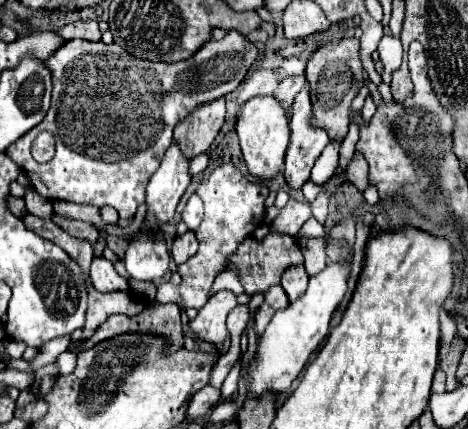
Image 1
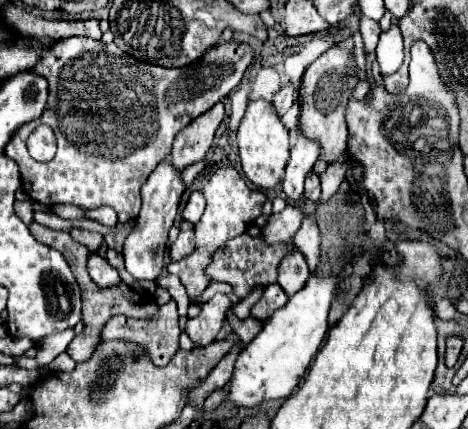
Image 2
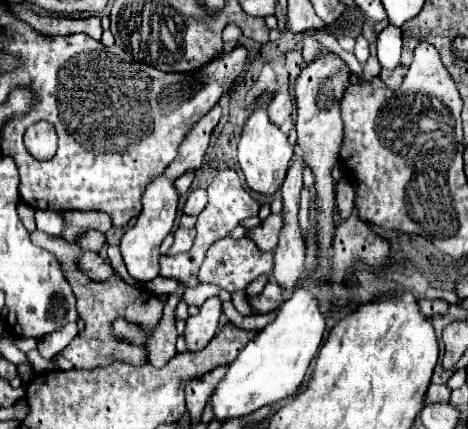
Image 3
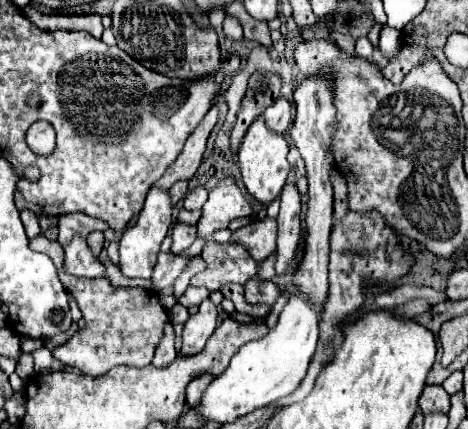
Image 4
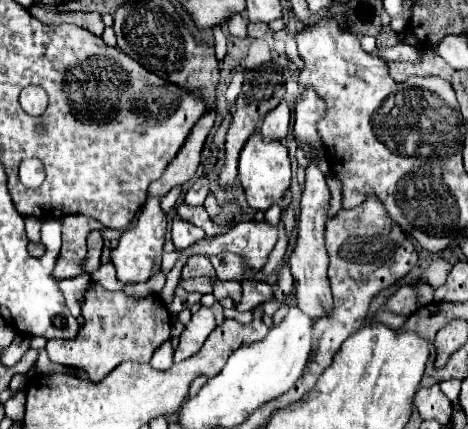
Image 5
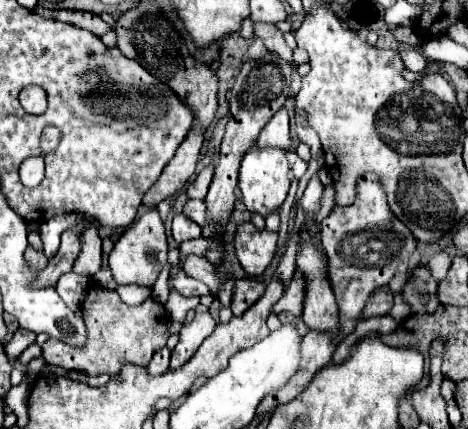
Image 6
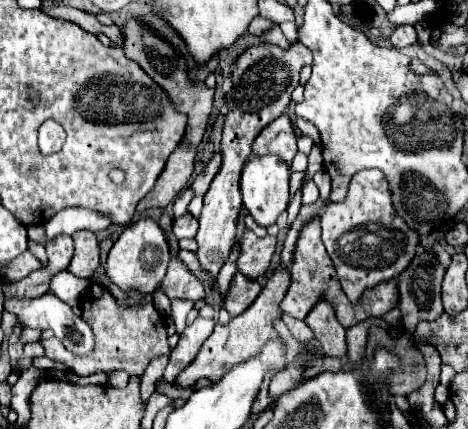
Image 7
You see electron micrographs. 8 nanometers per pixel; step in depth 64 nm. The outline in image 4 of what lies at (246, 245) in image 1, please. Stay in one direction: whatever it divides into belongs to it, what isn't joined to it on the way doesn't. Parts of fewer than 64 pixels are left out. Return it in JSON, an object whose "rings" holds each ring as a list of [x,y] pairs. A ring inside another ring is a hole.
{"rings":[[[208,242],[202,251],[208,268],[190,280],[190,286],[204,286],[210,292],[224,284],[236,282],[246,284],[246,280],[256,278],[260,264],[252,260],[242,244],[228,242]]]}

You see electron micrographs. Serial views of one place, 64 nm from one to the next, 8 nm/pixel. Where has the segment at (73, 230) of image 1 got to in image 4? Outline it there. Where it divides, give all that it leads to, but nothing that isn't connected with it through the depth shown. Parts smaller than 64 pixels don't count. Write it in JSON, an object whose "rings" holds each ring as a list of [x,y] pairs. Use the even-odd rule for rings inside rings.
{"rings":[[[92,232],[92,234],[88,236],[88,246],[90,246],[90,250],[92,250],[94,256],[100,256],[102,246],[104,246],[104,236],[102,236],[102,232]]]}

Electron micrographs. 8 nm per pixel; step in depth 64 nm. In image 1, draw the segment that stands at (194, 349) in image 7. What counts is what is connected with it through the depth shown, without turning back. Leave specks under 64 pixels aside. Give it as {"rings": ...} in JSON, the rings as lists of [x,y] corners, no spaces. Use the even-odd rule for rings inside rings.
{"rings":[[[228,290],[216,292],[212,298],[208,298],[208,302],[204,304],[204,308],[198,310],[198,316],[194,320],[188,322],[190,332],[204,342],[210,344],[222,344],[228,336],[226,330],[226,316],[228,312],[236,306],[236,296]]]}

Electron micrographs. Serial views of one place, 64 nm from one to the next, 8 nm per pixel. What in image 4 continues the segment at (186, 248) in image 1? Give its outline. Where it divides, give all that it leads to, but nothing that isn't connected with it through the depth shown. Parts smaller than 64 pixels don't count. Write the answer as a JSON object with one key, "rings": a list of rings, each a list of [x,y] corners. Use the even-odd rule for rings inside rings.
{"rings":[[[176,222],[172,228],[172,254],[184,252],[196,240],[196,226]]]}

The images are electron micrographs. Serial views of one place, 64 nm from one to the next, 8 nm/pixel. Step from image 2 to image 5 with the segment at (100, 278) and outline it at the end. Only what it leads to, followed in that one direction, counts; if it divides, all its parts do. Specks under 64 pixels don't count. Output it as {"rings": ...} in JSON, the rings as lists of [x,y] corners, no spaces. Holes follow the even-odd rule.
{"rings":[[[80,214],[62,218],[62,250],[52,270],[52,276],[56,276],[56,280],[82,274],[80,264],[86,256],[86,236],[88,232],[101,227],[104,228],[100,222]]]}

